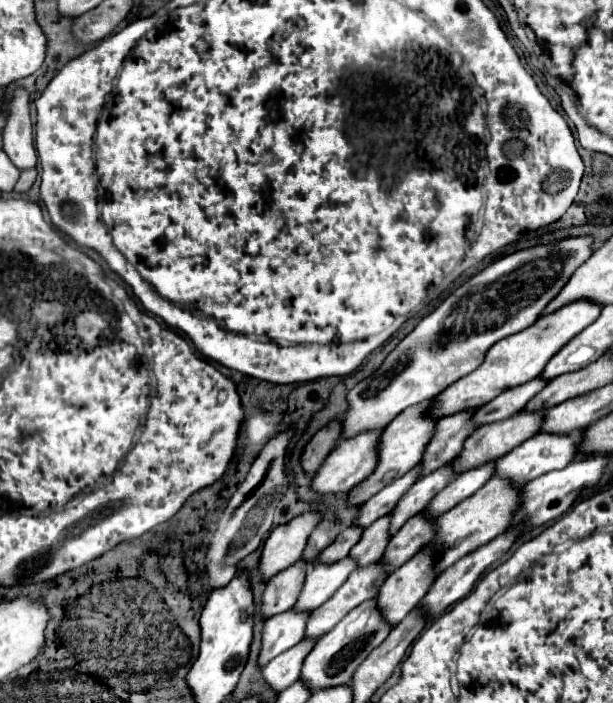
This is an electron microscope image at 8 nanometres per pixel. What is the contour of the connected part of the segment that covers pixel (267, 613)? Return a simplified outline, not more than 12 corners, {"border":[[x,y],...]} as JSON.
{"border":[[300,559],[268,581],[264,617],[294,607],[308,561]]}

